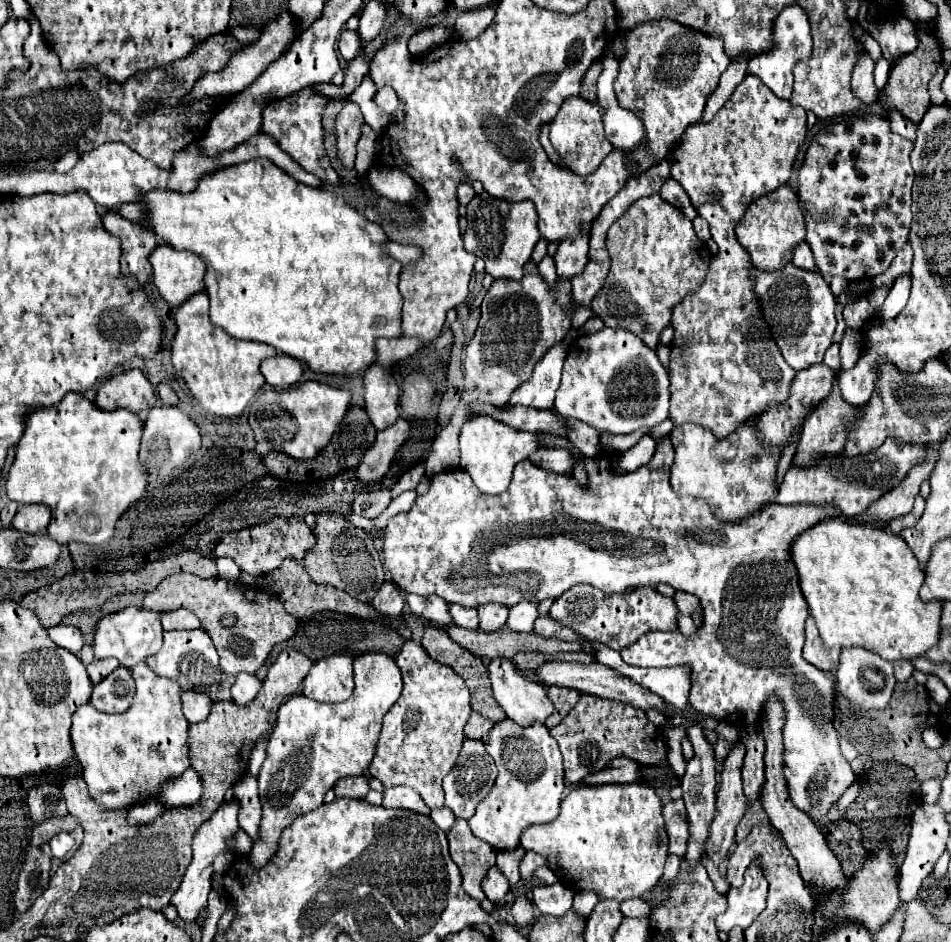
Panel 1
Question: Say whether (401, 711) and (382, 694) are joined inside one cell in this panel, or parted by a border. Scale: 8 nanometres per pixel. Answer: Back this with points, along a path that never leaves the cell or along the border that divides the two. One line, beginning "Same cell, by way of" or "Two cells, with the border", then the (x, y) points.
Two cells, with the border (368, 774), (370, 762), (372, 762), (372, 758), (374, 758), (376, 753), (384, 716), (396, 704), (403, 690), (402, 675), (394, 657)

